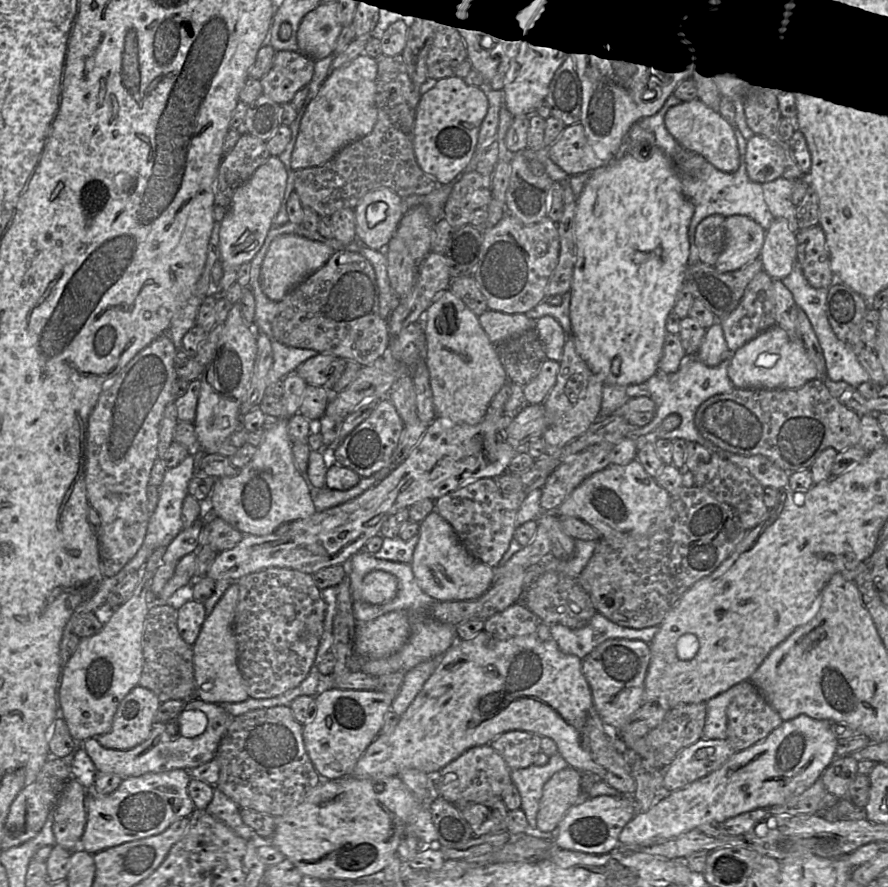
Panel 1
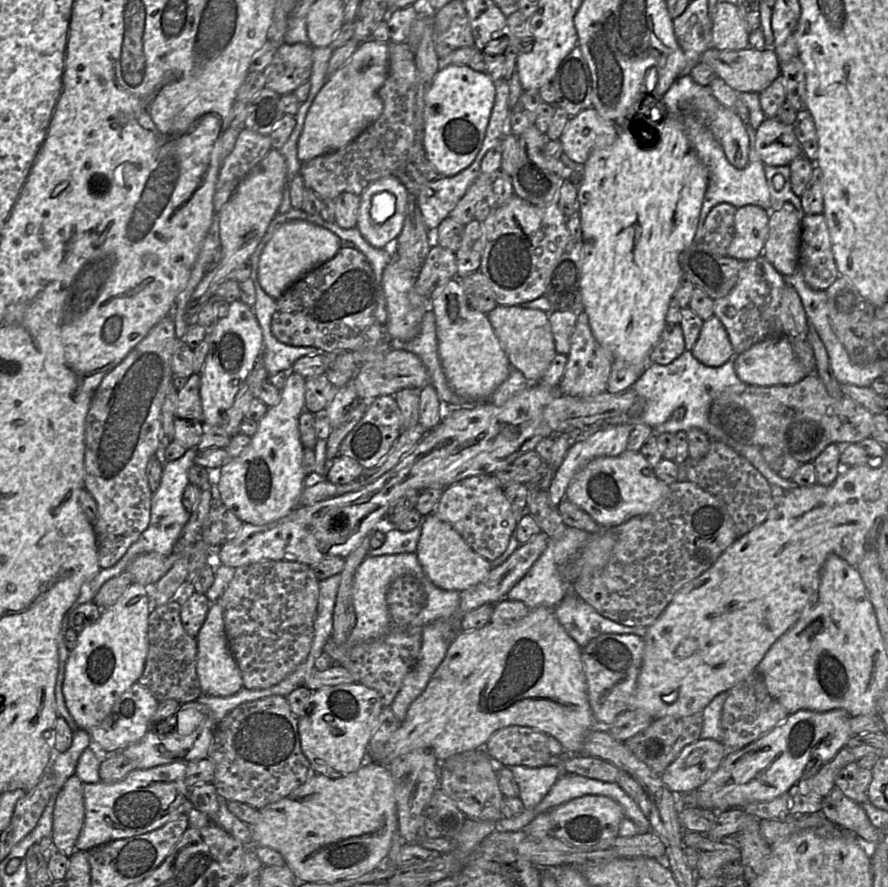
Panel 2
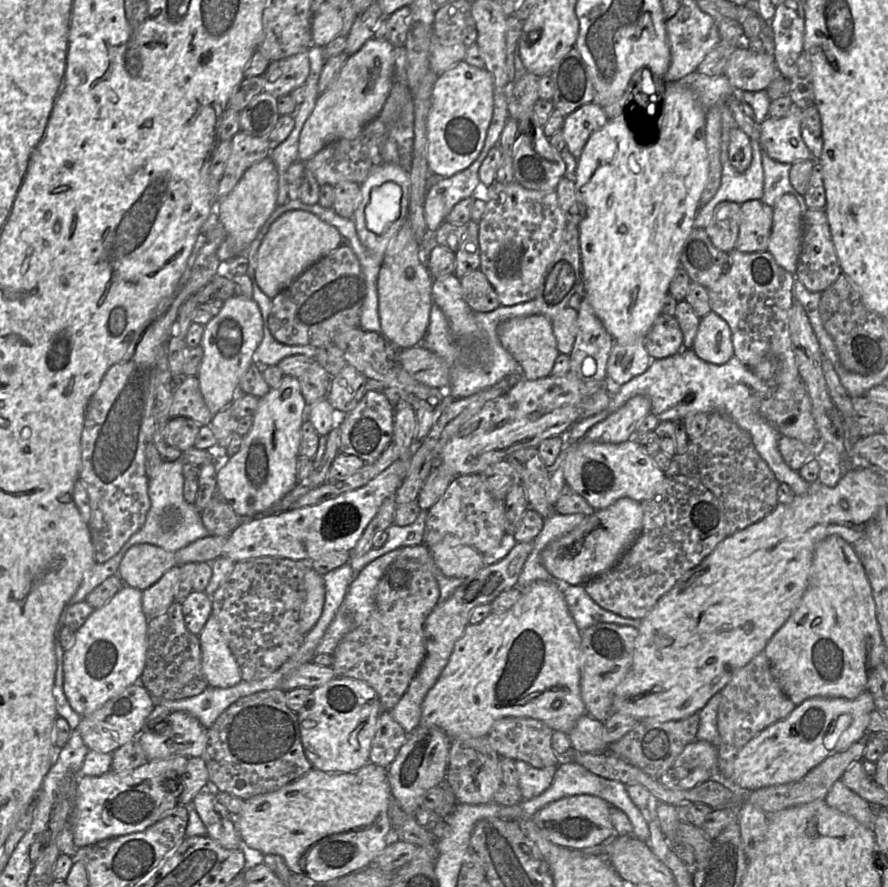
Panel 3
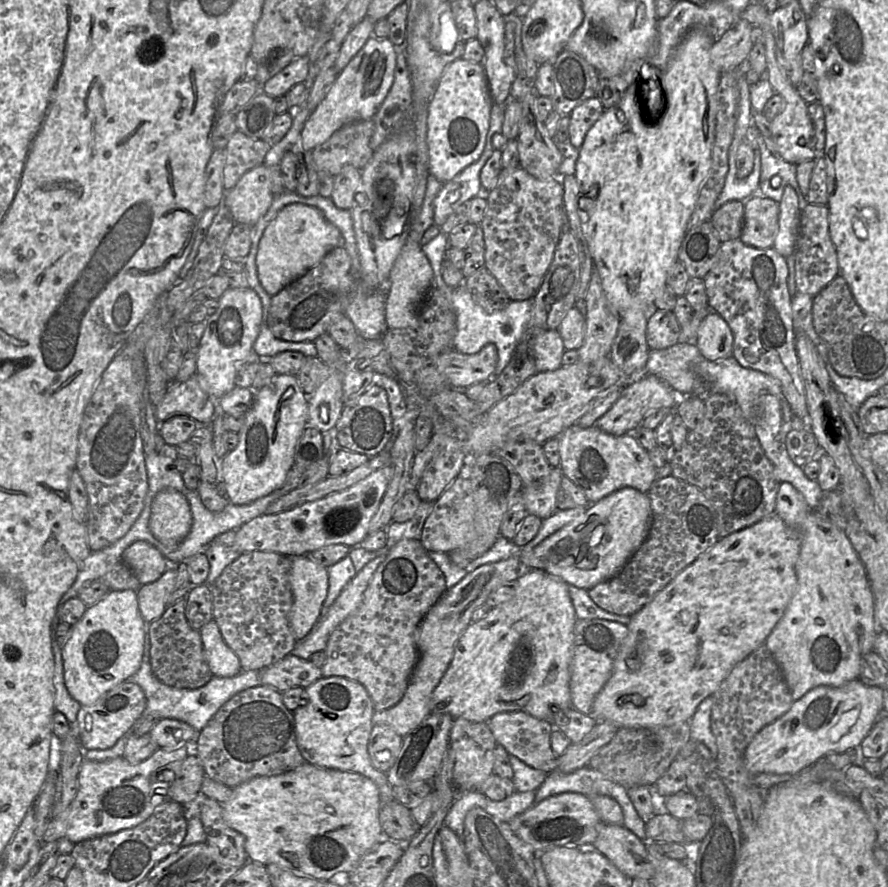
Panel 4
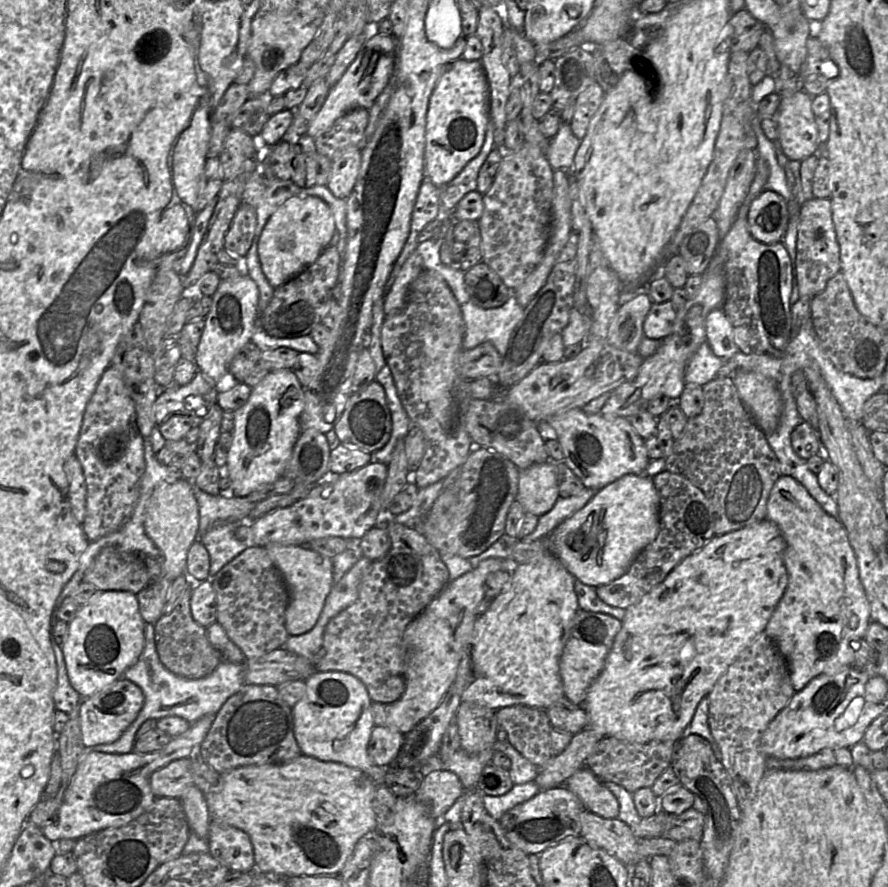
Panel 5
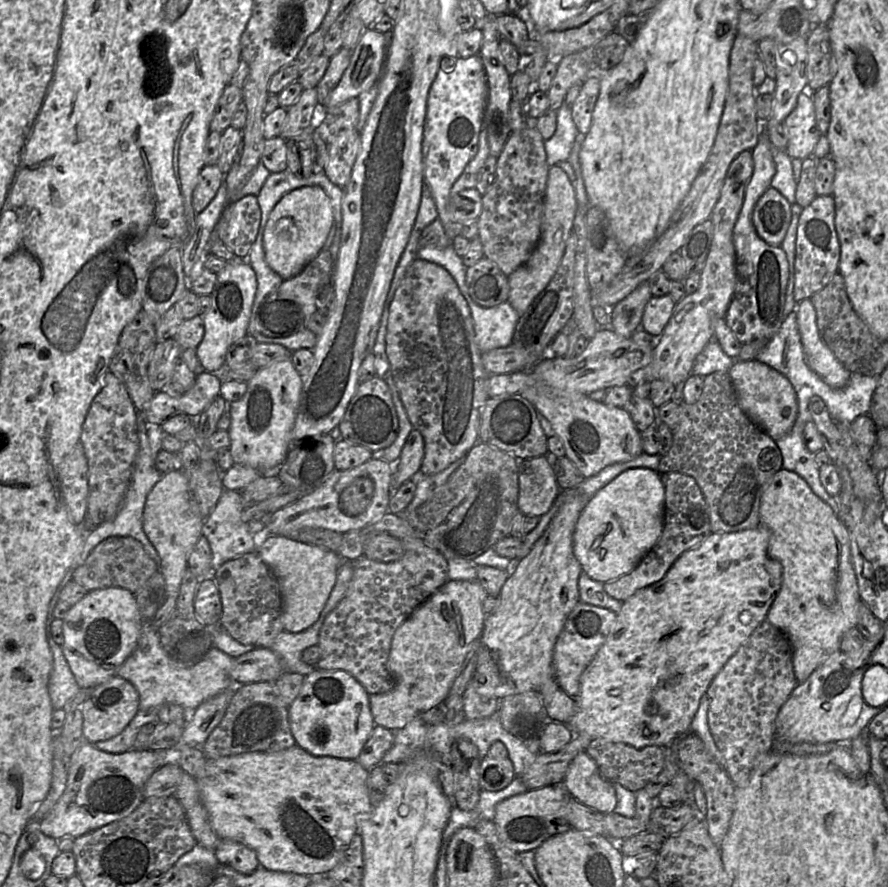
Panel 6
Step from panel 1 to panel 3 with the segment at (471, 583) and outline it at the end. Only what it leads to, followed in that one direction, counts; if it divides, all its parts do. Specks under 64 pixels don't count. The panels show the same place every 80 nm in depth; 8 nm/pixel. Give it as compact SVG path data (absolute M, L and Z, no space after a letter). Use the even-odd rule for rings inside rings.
M447 535L428 548L446 577L465 579L477 574L485 565L483 554L454 536Z

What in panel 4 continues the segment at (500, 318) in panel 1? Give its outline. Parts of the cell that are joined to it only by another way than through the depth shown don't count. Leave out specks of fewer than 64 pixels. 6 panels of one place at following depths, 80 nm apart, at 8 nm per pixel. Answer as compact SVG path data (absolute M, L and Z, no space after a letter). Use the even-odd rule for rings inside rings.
M542 330L534 338L536 372L557 370L561 366L565 348L557 330Z

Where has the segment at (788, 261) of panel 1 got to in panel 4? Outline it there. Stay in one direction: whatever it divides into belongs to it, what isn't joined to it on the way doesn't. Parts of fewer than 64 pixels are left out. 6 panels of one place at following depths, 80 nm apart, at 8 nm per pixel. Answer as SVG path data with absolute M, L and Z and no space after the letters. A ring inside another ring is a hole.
M786 186L779 201L779 229L772 246L784 257L788 257L796 251L800 214L801 210L795 189L792 186Z

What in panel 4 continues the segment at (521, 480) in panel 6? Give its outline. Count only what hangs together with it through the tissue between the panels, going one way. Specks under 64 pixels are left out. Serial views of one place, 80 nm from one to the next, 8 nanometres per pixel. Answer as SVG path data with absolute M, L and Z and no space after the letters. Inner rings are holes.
M553 467L546 477L522 487L521 495L528 513L543 520L557 510L556 496L562 476L560 468Z

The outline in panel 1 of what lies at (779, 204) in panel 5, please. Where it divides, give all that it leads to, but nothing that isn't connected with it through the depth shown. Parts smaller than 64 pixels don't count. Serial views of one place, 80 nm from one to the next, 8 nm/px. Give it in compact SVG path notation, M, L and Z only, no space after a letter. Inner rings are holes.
M733 214L725 220L725 245L714 266L721 272L740 269L760 258L766 230L749 216Z

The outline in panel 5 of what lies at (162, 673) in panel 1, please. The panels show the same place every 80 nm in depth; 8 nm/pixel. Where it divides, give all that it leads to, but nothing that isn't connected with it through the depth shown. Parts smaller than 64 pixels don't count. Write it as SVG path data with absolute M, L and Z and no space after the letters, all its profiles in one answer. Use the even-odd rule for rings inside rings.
M189 585L177 599L171 613L162 615L154 624L155 647L161 663L173 674L190 679L200 679L211 674L222 656L207 638L206 628L192 617L190 609L192 587Z

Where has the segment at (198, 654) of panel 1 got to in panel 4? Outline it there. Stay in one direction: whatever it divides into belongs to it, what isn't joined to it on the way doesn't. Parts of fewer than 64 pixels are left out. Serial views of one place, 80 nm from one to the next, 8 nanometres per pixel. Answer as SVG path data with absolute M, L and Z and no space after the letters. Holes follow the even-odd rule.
M213 619L201 628L200 635L204 654L213 676L233 677L240 673L240 660L224 641Z

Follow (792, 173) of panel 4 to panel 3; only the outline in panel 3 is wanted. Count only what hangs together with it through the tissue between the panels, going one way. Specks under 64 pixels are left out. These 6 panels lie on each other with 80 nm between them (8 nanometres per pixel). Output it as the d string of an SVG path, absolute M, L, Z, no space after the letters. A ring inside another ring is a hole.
M763 149L761 151L761 161L764 172L762 202L774 208L782 195L790 193L796 197L801 211L804 213L807 209L804 196L793 188L789 178L792 164L773 160Z

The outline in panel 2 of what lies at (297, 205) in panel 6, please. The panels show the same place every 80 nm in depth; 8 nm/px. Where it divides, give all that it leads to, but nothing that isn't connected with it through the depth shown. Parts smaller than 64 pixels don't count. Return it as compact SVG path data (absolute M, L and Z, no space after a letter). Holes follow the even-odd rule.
M304 220L282 224L264 247L258 266L258 281L274 300L311 270L332 259L341 248L341 239L332 231Z

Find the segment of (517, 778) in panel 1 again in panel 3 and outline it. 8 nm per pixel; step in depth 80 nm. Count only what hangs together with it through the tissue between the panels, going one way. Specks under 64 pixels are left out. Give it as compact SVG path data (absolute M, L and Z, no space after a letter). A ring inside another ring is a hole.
M519 760L514 761L514 764L523 800L539 796L551 785L556 767L539 769Z

